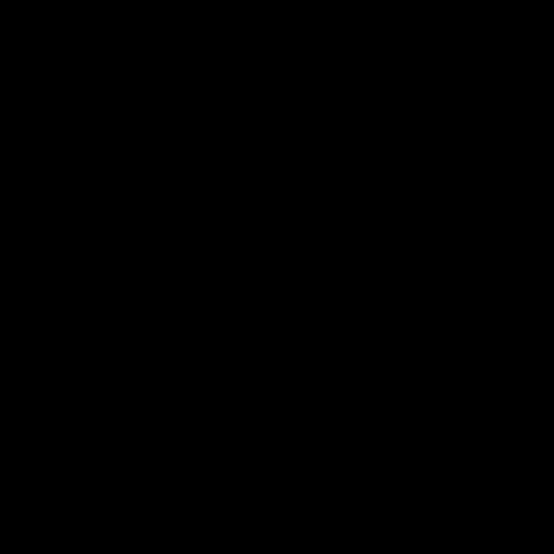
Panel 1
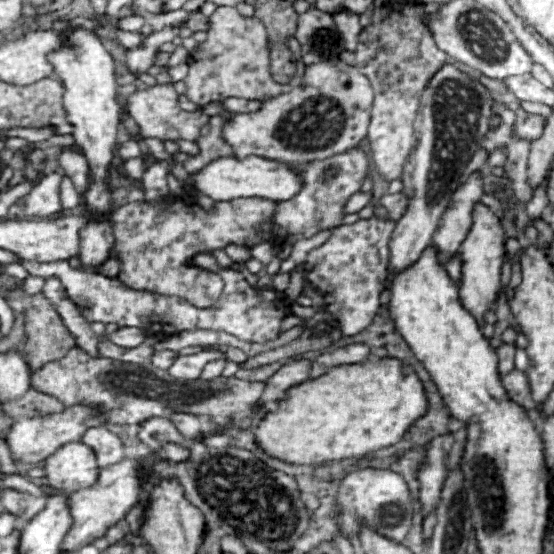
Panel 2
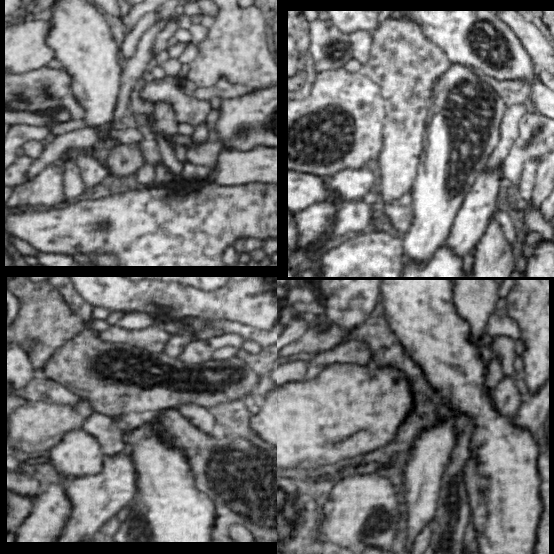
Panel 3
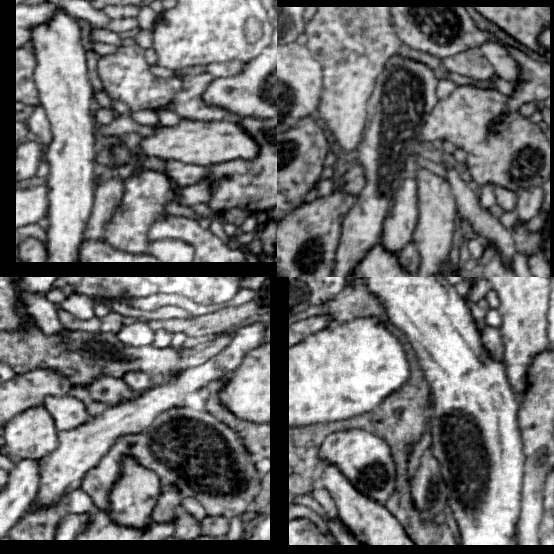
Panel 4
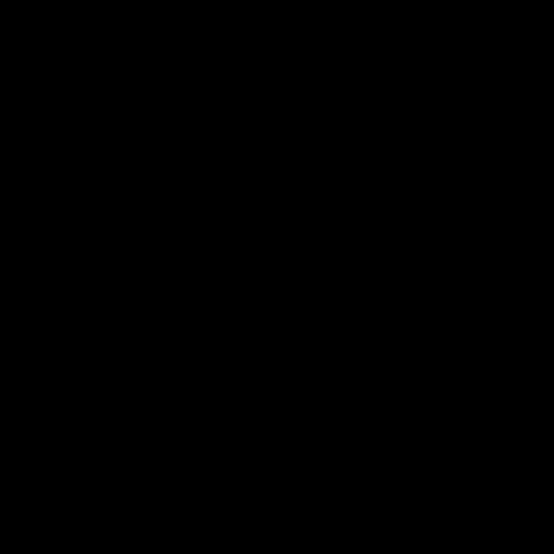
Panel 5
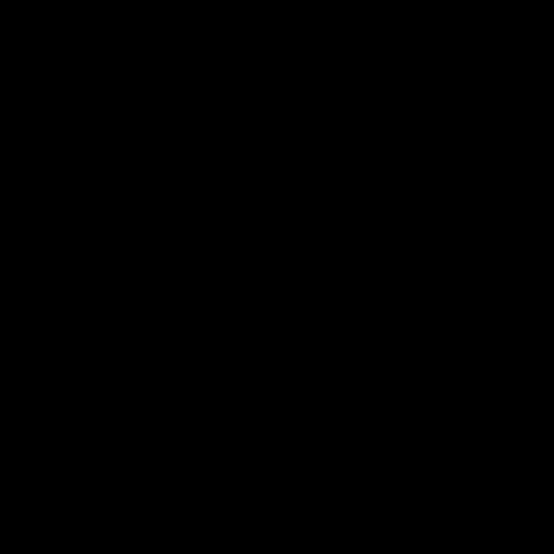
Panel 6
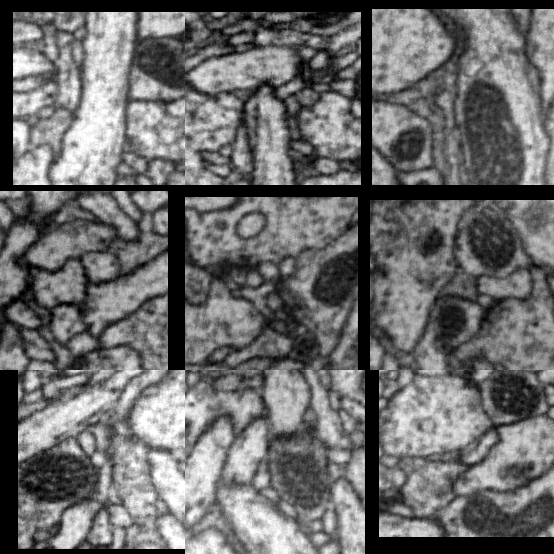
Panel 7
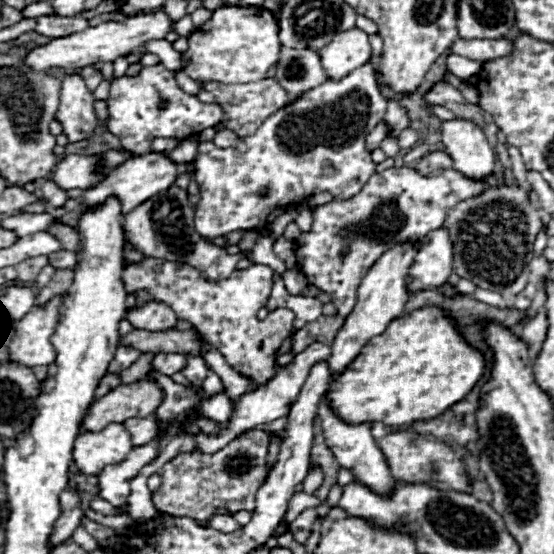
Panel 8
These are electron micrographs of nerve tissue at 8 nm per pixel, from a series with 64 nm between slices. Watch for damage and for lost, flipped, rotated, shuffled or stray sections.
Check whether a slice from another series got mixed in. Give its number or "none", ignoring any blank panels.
none

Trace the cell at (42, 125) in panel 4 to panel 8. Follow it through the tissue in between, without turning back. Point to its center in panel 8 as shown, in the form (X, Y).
(77, 115)

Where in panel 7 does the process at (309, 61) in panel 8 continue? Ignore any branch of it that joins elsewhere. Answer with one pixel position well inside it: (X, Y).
(473, 454)

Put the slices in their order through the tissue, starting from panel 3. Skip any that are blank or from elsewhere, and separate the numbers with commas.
3, 2, 4, 7, 8

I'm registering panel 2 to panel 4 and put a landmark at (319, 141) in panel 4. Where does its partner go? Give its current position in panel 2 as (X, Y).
(367, 160)

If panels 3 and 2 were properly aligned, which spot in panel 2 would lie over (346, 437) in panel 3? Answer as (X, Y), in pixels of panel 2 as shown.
(352, 434)

